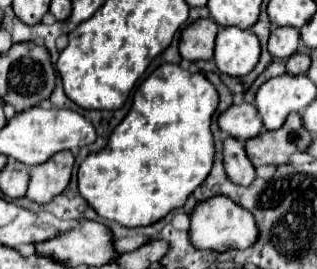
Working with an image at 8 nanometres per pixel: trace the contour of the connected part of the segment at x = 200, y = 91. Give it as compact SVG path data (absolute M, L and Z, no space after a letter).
M177 64L159 66L135 90L133 106L123 122L111 132L107 146L99 152L91 152L81 162L77 172L81 196L101 218L119 222L125 228L149 226L167 216L173 208L181 208L187 196L207 178L213 166L215 148L209 126L217 102L213 84L201 72L191 74Z

